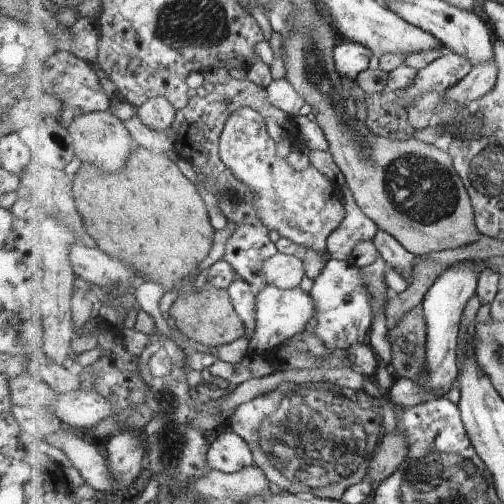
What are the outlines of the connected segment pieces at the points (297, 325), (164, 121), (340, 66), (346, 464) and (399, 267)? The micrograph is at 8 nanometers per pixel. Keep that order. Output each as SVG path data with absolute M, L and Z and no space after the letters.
M269 285L256 295L256 315L258 327L248 348L254 354L263 355L268 351L277 351L277 346L289 337L303 333L316 315L316 302L310 292L305 292L300 287L282 289L275 285Z
M153 97L136 114L151 130L165 132L172 128L177 110L167 97Z
M342 38L334 50L336 69L345 79L357 82L358 76L369 68L371 50L361 44Z
M327 380L325 382L319 381L311 384L293 385L291 387L283 386L276 391L259 395L252 401L243 403L239 408L236 408L232 415L229 416L229 419L232 423L233 430L237 432L237 434L240 434L251 447L255 464L264 470L267 478L269 478L273 484L278 484L281 488L287 490L289 494L317 495L318 497L341 501L350 486L367 480L371 457L375 456L375 451L379 448L380 442L384 436L383 424L381 423L381 411L373 407L371 407L370 410L360 408L359 404L356 402L357 398L355 392L354 389L349 387L339 388L329 383Z
M378 230L374 238L377 250L382 254L389 267L397 270L408 284L413 287L413 268L417 258L413 253L407 252L405 248L391 234Z

